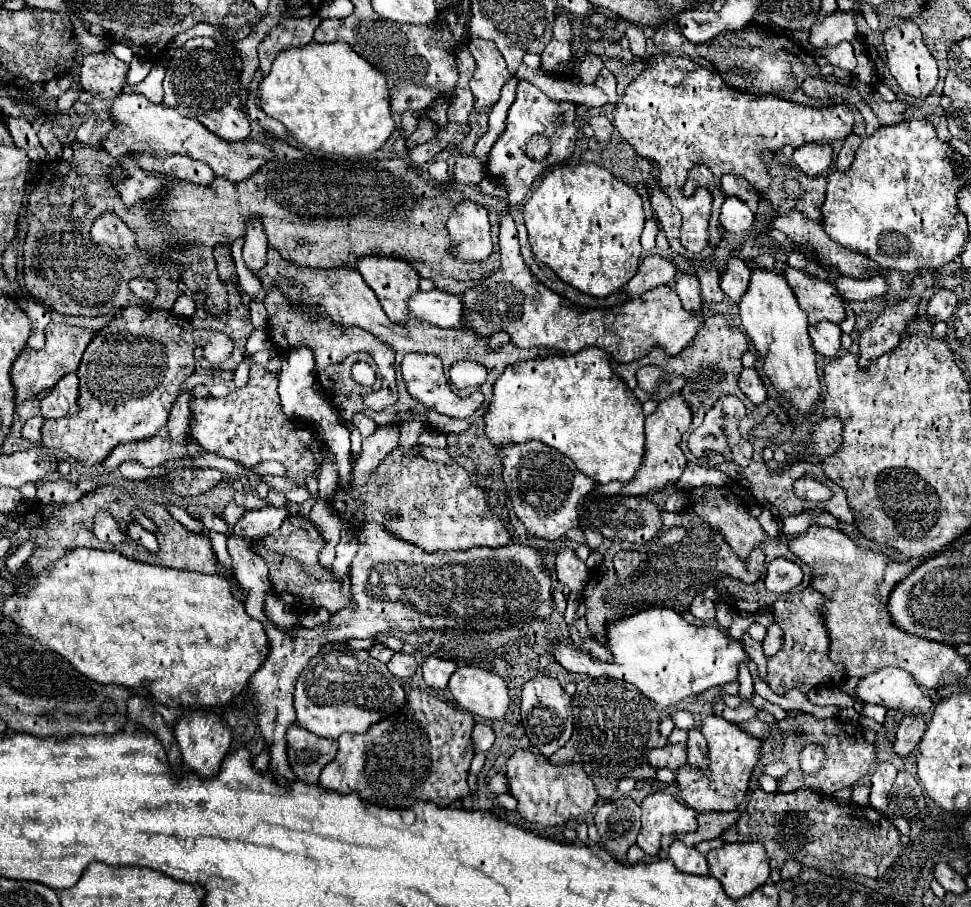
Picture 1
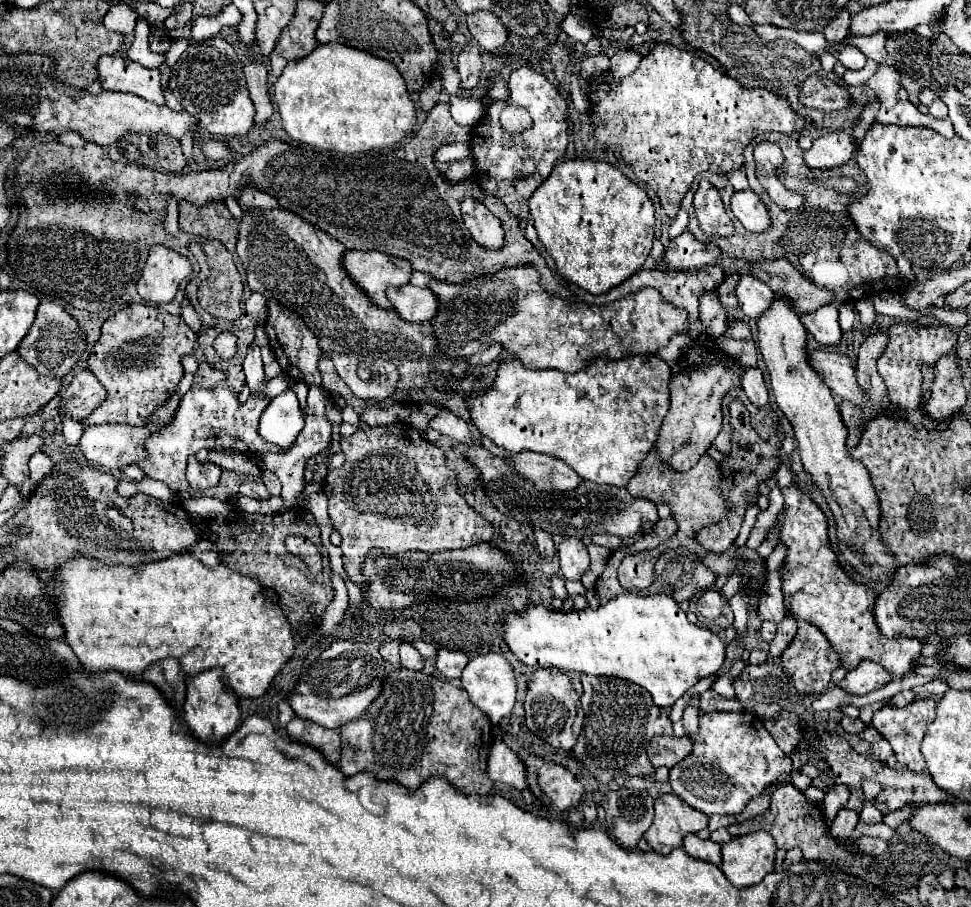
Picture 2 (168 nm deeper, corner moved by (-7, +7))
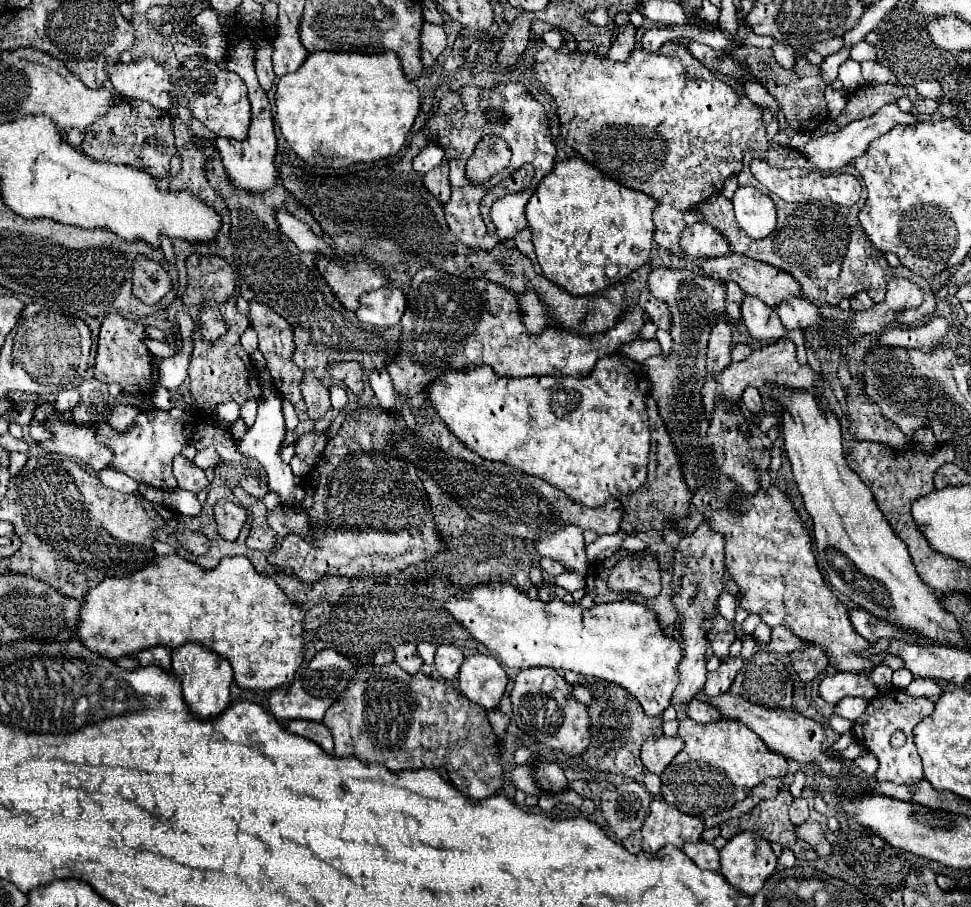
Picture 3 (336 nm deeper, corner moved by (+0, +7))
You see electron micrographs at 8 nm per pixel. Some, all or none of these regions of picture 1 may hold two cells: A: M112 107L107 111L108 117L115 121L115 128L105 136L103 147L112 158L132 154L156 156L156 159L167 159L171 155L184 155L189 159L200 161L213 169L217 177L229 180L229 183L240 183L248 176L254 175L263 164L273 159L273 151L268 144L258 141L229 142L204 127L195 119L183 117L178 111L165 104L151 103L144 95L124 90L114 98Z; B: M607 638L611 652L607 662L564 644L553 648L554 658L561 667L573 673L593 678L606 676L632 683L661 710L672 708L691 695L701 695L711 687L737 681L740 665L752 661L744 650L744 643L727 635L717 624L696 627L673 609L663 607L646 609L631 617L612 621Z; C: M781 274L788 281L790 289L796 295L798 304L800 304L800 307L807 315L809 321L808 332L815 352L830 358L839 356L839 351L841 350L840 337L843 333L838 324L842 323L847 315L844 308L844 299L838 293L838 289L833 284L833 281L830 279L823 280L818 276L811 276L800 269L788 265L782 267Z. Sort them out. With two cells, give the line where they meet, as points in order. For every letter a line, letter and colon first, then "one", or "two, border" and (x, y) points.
A: one
B: one
C: two, border (837, 324), (830, 320), (822, 320), (809, 326)

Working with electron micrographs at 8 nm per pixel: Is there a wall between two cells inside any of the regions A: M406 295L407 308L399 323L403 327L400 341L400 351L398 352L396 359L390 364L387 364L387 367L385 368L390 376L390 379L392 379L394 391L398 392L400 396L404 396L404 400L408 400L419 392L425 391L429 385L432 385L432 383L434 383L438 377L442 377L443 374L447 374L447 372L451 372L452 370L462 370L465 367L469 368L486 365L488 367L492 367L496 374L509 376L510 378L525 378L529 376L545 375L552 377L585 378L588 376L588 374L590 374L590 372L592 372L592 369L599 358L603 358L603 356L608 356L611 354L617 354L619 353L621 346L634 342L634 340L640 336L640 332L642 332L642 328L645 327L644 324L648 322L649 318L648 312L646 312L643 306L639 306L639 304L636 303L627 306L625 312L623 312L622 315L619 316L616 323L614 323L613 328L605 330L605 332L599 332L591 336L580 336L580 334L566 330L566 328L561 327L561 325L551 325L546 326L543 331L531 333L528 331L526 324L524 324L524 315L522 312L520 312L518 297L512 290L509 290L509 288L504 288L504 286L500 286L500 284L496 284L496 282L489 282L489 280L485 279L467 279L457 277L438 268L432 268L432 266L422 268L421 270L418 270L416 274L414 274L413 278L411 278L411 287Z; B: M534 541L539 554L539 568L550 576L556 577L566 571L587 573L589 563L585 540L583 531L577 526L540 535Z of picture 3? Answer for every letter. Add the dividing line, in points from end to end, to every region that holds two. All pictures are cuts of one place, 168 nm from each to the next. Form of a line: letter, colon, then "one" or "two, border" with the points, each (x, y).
A: one
B: two, border (539, 557), (551, 557), (567, 570)

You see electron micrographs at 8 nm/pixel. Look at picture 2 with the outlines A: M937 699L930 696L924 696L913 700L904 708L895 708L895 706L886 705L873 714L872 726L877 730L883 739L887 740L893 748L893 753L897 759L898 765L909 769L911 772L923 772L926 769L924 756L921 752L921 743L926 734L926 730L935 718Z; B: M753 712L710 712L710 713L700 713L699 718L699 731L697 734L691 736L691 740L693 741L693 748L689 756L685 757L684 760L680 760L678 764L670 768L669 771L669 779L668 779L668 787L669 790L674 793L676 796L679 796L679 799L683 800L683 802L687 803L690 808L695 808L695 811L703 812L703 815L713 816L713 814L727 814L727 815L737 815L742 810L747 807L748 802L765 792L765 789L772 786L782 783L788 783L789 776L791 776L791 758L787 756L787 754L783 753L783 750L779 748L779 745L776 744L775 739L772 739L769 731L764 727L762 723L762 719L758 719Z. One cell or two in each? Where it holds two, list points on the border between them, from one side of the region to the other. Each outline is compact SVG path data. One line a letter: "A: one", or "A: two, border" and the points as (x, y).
A: one
B: one

